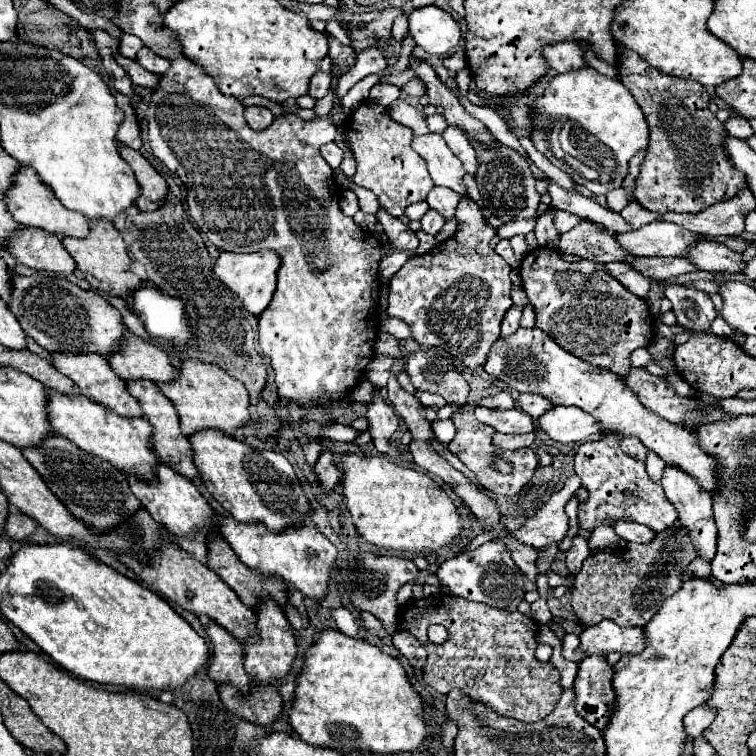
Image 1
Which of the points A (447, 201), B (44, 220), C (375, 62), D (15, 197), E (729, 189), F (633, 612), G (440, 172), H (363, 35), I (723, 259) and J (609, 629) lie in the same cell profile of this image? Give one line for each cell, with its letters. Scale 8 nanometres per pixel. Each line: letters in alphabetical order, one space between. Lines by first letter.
A
B D
C
E
F
G
H
I
J

